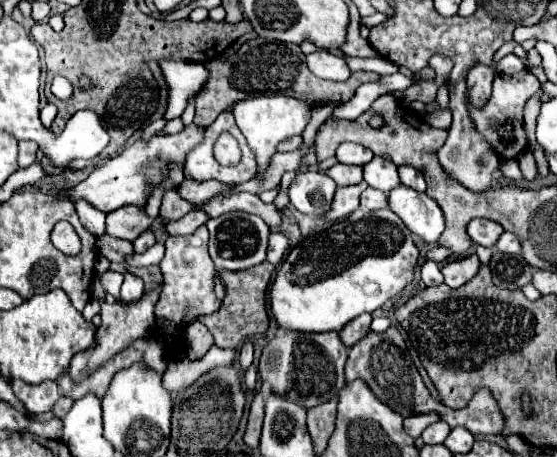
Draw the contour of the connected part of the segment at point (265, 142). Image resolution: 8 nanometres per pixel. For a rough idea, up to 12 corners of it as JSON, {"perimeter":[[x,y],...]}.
{"perimeter":[[283,95],[237,101],[237,127],[267,165],[275,145],[303,135],[311,105]]}

